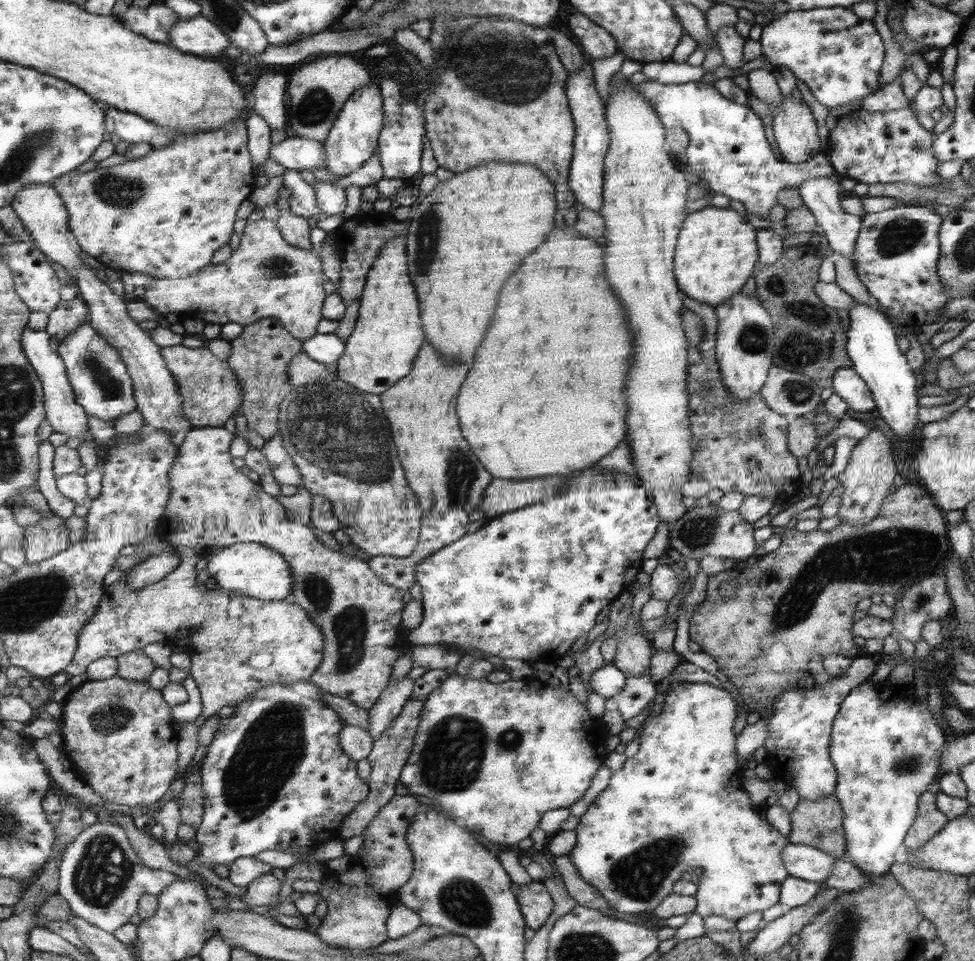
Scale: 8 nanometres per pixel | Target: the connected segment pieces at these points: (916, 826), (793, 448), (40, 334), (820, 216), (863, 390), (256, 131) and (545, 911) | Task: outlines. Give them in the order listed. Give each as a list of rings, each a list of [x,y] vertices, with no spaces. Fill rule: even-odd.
[[[935,790],[923,792],[918,797],[918,811],[915,812],[914,823],[905,838],[905,850],[912,851],[923,844],[927,844],[941,828],[948,822],[948,818],[941,814],[935,803]]]
[[[790,417],[788,419],[788,430],[786,435],[786,447],[797,460],[805,458],[815,448],[815,429],[812,422],[803,420],[801,417]]]
[[[27,326],[27,330],[23,333],[23,347],[26,355],[39,373],[40,379],[44,386],[44,397],[46,398],[46,419],[51,422],[53,432],[66,434],[67,438],[71,436],[81,436],[89,433],[89,426],[87,426],[87,412],[76,399],[73,385],[70,383],[68,377],[68,368],[59,356],[56,345],[54,345],[51,335],[43,330],[33,330]]]
[[[816,176],[804,180],[797,188],[799,196],[802,198],[803,204],[808,211],[814,216],[816,226],[822,228],[825,240],[832,252],[840,254],[843,258],[854,262],[854,248],[858,230],[860,229],[860,216],[846,214],[842,211],[839,192],[842,187],[839,181],[829,180],[828,177]]]
[[[837,368],[831,377],[833,392],[855,412],[867,412],[874,402],[864,380],[852,368]]]
[[[253,111],[247,118],[249,146],[251,154],[254,156],[255,178],[263,175],[259,170],[261,164],[270,158],[271,145],[271,125],[258,112]]]
[[[531,880],[527,885],[516,885],[514,893],[515,897],[518,898],[519,909],[522,910],[523,917],[526,918],[527,928],[536,931],[540,926],[543,926],[543,922],[552,912],[552,900],[545,891],[542,882],[537,884],[537,882]]]

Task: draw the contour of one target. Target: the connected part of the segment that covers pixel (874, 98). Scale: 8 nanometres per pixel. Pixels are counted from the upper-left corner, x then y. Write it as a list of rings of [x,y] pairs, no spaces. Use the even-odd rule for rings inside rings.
[[[900,77],[895,81],[883,85],[879,90],[864,95],[860,104],[860,110],[867,112],[885,112],[887,110],[897,110],[908,106],[908,101],[901,91],[902,84]]]

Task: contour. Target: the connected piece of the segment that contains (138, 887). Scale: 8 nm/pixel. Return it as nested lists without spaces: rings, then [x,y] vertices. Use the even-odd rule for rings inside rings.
[[[103,820],[88,824],[66,848],[59,876],[58,894],[67,900],[71,911],[111,934],[139,913],[139,904],[145,894],[159,898],[165,888],[179,879],[171,872],[145,866],[123,827]]]

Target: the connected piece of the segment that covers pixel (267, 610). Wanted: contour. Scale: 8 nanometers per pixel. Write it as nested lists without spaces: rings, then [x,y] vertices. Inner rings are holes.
[[[177,546],[177,555],[181,558],[177,570],[167,576],[165,580],[152,584],[143,590],[131,590],[128,587],[128,574],[133,570],[122,572],[119,580],[106,587],[106,596],[100,604],[98,614],[82,631],[79,637],[79,648],[73,662],[66,668],[66,674],[74,677],[88,671],[88,666],[96,660],[105,657],[117,657],[128,652],[143,649],[149,644],[163,642],[172,649],[178,640],[191,638],[190,644],[185,646],[190,658],[191,677],[194,680],[202,700],[203,717],[208,719],[225,706],[237,707],[244,700],[250,698],[272,684],[293,684],[302,680],[310,680],[314,672],[324,660],[325,639],[318,624],[295,604],[292,597],[283,600],[259,600],[252,596],[230,594],[218,587],[213,591],[205,589],[205,585],[197,583],[197,561],[200,554],[188,546]],[[269,652],[272,656],[270,665],[265,668],[251,666],[251,658],[257,654]]]

